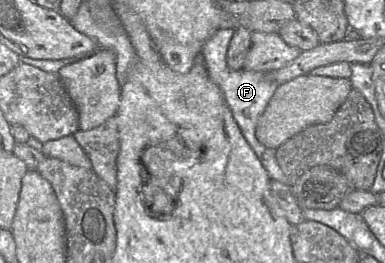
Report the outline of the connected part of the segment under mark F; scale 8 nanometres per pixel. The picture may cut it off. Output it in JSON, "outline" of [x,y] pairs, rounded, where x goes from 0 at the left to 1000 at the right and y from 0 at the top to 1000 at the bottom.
{"outline":[[[584,106],[564,114],[532,163],[525,190],[525,224],[545,300],[577,350],[579,373],[595,407],[603,441],[621,483],[631,521],[675,608],[694,650],[701,684],[745,703],[745,681],[735,662],[719,605],[717,574],[681,551],[662,521],[665,471],[688,418],[714,342],[727,319],[704,297],[699,278],[665,274],[642,262],[600,266],[590,247],[590,194],[610,110]]]}

